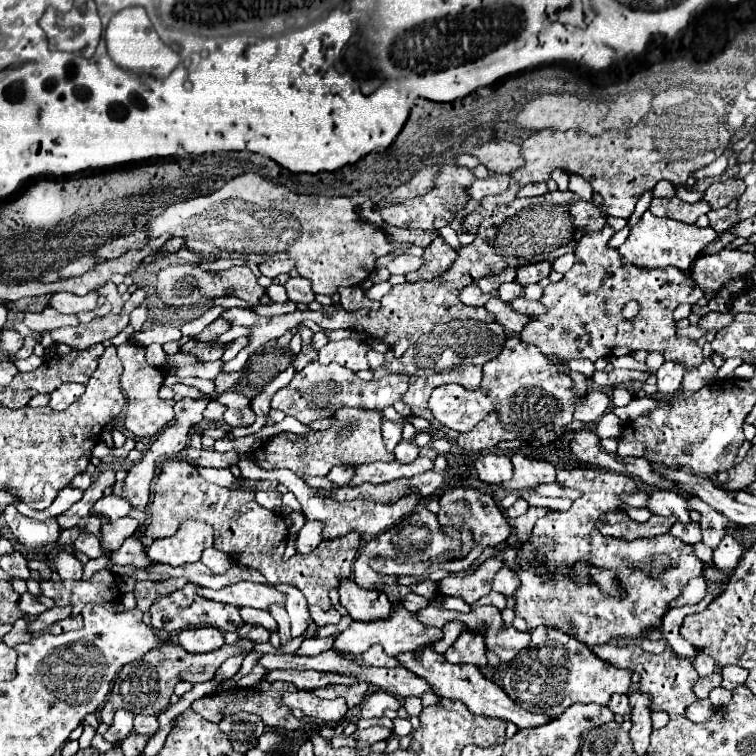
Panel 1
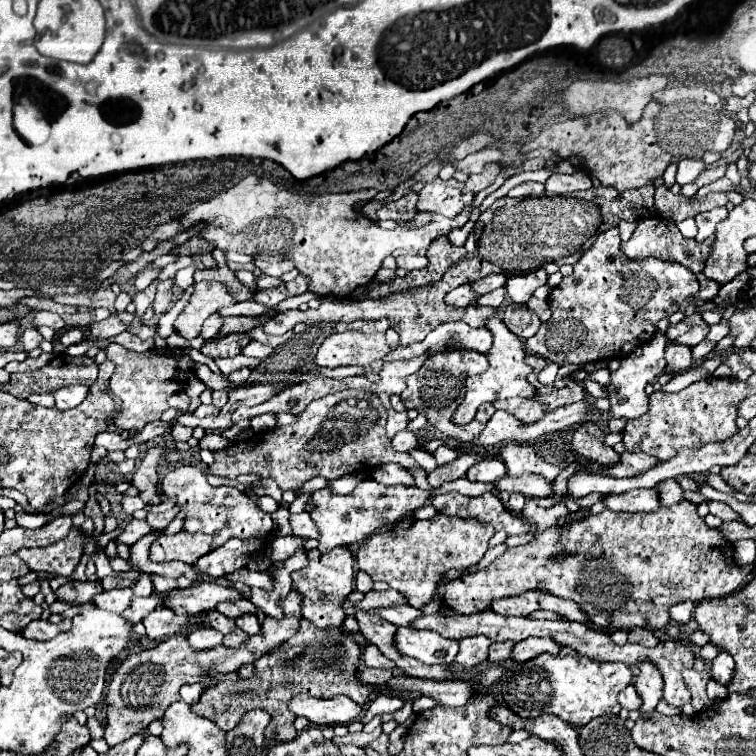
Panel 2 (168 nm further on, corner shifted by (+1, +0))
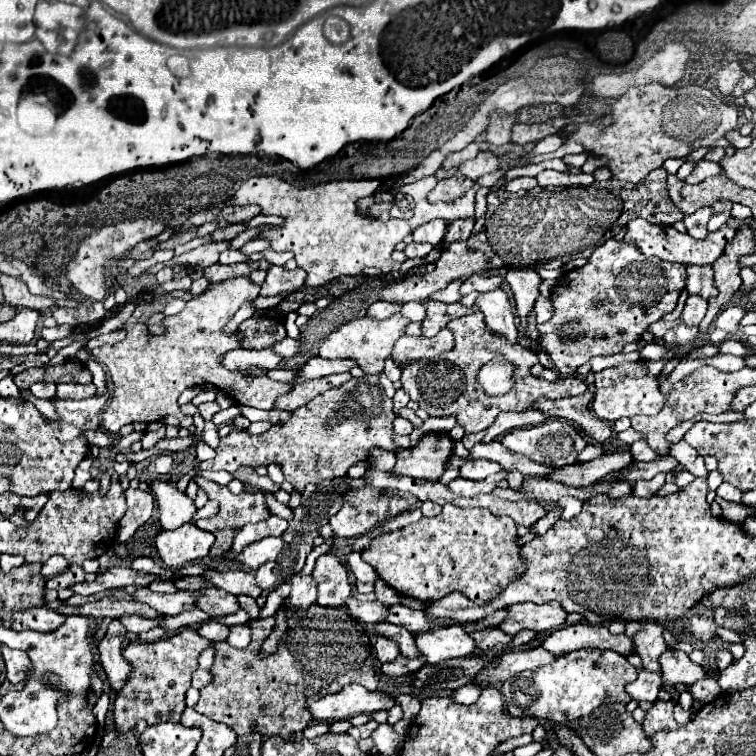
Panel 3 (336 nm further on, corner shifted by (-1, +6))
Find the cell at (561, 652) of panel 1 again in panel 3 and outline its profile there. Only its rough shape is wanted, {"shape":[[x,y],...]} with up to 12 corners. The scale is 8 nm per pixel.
{"shape":[[580,649],[504,681],[512,717],[558,725],[630,701],[636,669]]}

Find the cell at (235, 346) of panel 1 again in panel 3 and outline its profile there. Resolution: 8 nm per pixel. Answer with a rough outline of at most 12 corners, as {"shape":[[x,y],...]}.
{"shape":[[286,337],[274,345],[280,357],[294,357],[300,353],[298,343]]}

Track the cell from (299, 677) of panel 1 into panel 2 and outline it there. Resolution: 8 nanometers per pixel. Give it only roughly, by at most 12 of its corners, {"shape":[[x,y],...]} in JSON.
{"shape":[[400,669],[356,671],[356,679],[366,685],[384,685]]}

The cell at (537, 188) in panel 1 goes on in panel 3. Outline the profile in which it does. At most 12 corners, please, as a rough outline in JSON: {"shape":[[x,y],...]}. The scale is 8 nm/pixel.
{"shape":[[516,177],[506,183],[506,189],[516,193],[520,189],[534,189],[534,177]]}

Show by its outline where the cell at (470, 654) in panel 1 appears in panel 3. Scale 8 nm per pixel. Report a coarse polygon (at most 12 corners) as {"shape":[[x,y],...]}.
{"shape":[[498,627],[474,631],[476,647],[486,651],[512,637]]}

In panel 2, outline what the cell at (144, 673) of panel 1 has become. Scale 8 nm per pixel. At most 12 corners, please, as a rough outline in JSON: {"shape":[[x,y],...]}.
{"shape":[[300,595],[280,601],[240,647],[196,651],[186,637],[128,655],[106,695],[106,743],[162,717],[184,683],[238,671],[290,639]]}

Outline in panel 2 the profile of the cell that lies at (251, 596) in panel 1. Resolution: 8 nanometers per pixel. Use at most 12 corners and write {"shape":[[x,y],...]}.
{"shape":[[198,583],[170,591],[164,605],[178,615],[242,599],[234,587]]}

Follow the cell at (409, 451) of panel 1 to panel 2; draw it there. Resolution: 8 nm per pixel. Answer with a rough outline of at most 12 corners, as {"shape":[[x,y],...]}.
{"shape":[[410,431],[394,435],[392,447],[408,453],[418,447],[416,435]]}

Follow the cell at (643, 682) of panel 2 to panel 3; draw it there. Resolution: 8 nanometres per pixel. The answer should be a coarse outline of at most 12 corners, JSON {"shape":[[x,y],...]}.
{"shape":[[642,621],[634,635],[636,653],[646,671],[660,671],[666,651],[664,625]]}

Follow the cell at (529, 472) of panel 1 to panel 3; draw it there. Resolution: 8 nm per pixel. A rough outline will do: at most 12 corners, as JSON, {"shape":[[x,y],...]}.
{"shape":[[564,419],[508,431],[500,443],[550,467],[572,465],[584,435]]}

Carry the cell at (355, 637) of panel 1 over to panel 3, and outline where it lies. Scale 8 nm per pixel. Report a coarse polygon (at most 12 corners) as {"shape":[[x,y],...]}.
{"shape":[[460,627],[416,635],[428,663],[468,657],[474,639]]}

